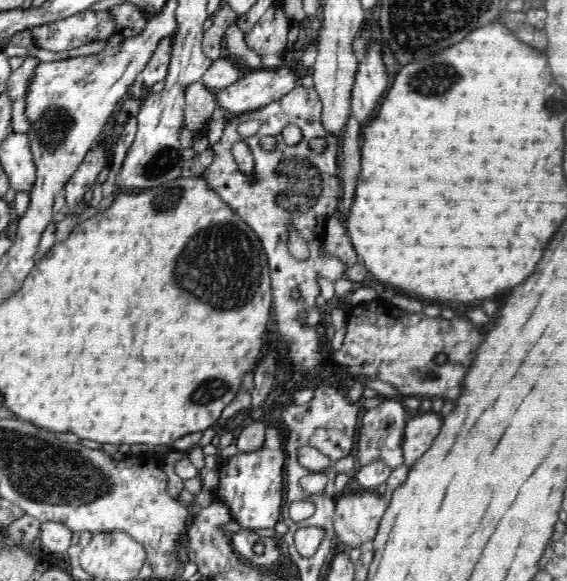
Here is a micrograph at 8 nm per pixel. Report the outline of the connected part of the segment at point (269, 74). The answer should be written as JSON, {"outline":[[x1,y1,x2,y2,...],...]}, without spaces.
{"outline":[[289,66,276,69,251,70,232,85,217,91,217,105,227,111,227,116,244,114,260,109,300,84,302,69]]}

